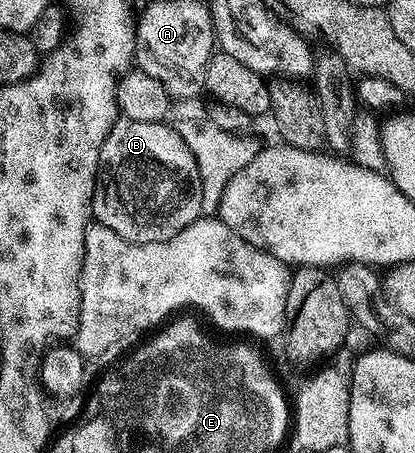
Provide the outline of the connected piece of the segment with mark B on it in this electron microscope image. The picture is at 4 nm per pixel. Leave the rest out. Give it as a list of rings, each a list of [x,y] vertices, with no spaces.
[[[119,118],[115,120],[98,159],[98,179],[94,181],[94,201],[90,211],[97,223],[108,226],[120,238],[133,244],[164,242],[176,238],[180,230],[187,228],[193,220],[203,215],[200,170],[192,150],[180,138],[177,127],[166,122],[136,122]]]

